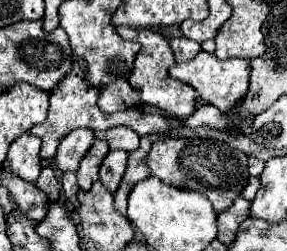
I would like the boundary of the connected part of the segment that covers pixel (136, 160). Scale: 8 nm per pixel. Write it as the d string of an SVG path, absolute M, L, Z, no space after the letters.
M144 135L140 139L140 147L136 151L132 151L130 157L128 157L128 169L124 173L124 179L122 179L120 187L118 187L118 191L114 193L114 205L118 207L118 211L122 215L126 215L126 199L128 199L130 189L138 181L142 181L142 179L146 179L150 175L150 169L146 167L146 155L148 155L154 139L164 139L164 135Z

